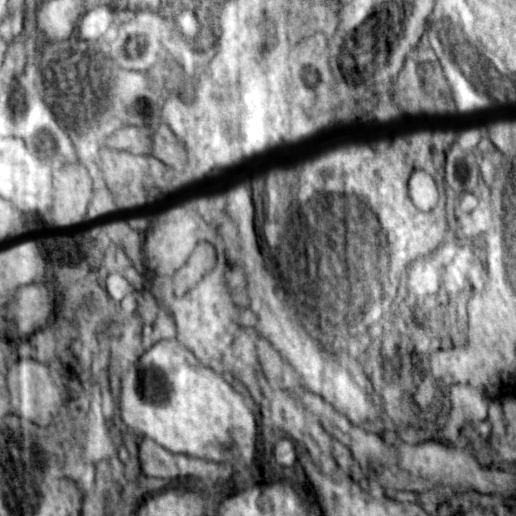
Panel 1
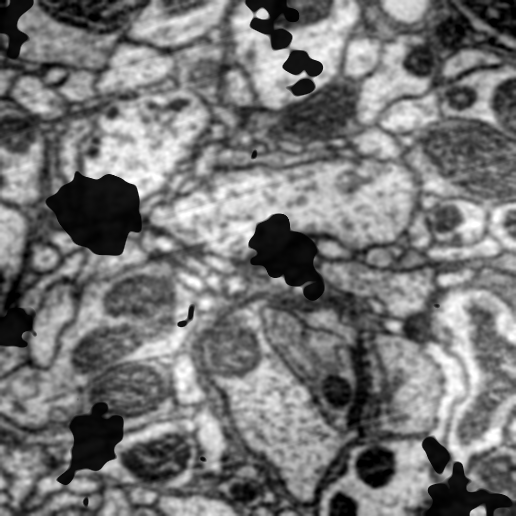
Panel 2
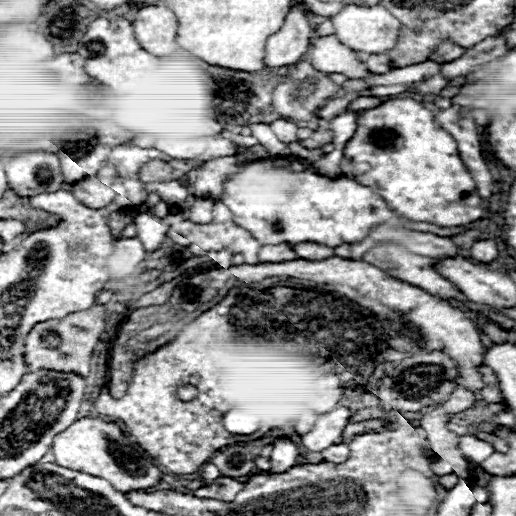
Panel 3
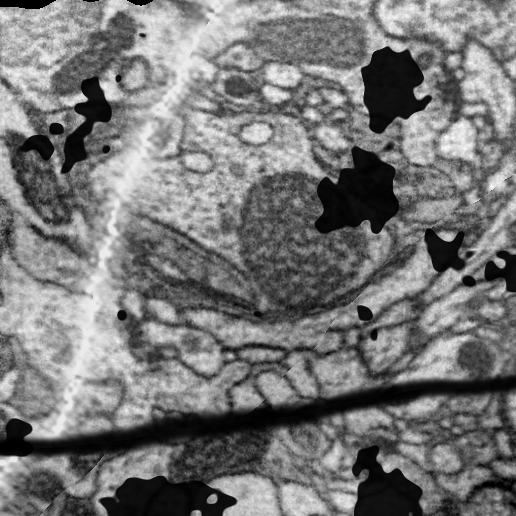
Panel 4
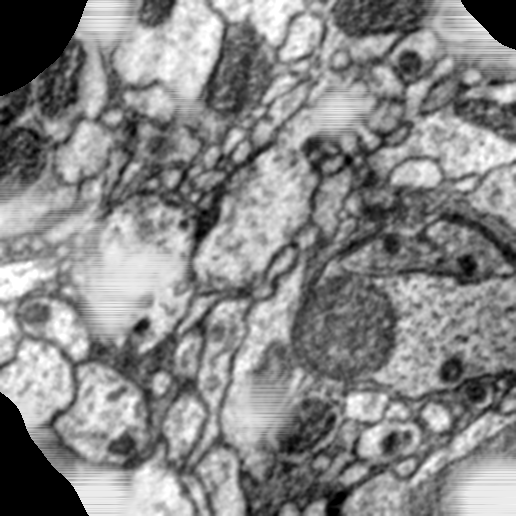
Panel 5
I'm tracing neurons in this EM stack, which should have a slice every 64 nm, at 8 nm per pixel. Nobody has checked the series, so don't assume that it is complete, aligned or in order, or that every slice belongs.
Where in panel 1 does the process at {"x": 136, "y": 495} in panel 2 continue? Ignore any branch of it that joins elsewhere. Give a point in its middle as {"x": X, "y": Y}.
{"x": 478, "y": 276}

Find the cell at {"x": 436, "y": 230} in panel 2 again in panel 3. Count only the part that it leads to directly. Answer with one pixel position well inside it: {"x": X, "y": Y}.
{"x": 34, "y": 173}

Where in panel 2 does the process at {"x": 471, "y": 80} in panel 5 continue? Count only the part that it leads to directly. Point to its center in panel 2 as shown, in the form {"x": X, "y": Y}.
{"x": 446, "y": 280}

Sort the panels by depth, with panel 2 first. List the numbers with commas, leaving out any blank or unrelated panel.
2, 5, 3, 1, 4

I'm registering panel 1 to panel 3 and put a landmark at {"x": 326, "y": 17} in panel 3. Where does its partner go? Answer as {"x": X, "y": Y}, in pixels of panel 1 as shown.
{"x": 18, "y": 352}

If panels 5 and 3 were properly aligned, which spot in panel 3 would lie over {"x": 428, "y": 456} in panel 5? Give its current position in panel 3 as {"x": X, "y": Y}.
{"x": 318, "y": 465}

